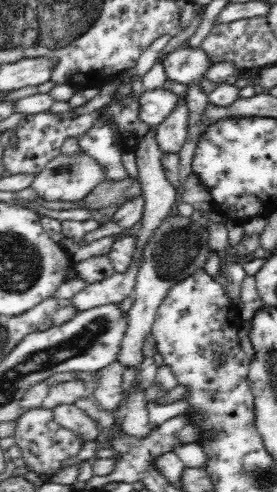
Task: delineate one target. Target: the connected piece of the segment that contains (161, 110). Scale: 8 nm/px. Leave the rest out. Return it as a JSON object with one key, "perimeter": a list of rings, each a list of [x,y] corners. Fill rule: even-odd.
{"perimeter":[[[162,88],[144,91],[139,96],[139,117],[152,127],[158,126],[176,106],[179,96]]]}

